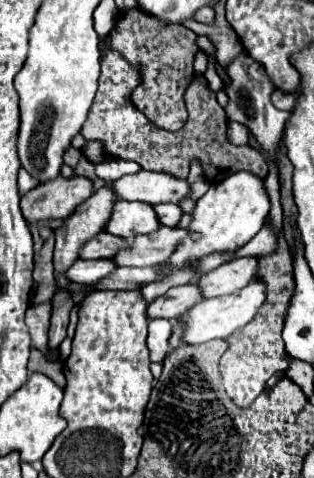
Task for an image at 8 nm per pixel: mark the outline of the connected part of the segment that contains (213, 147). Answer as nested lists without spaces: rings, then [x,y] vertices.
[[[104,39],[104,55],[100,63],[102,63],[100,87],[80,133],[86,141],[100,141],[108,157],[136,161],[142,169],[176,175],[176,179],[186,179],[190,173],[192,159],[198,159],[202,163],[208,183],[222,181],[224,177],[238,171],[256,173],[256,177],[260,179],[268,175],[268,163],[260,153],[256,153],[254,147],[250,145],[234,147],[226,141],[226,123],[228,123],[226,113],[218,105],[216,93],[208,89],[208,81],[204,81],[204,75],[196,75],[186,89],[186,105],[188,105],[186,125],[178,131],[164,131],[154,127],[146,119],[146,115],[140,109],[136,109],[136,105],[130,100],[132,91],[141,82],[140,72],[136,65],[124,61],[124,57],[120,57],[120,53],[116,53],[108,45],[108,39]]]

